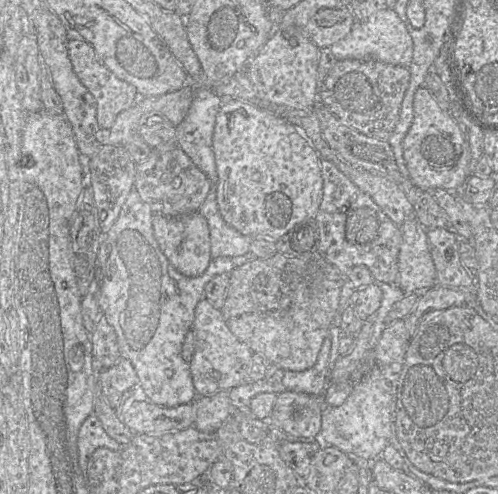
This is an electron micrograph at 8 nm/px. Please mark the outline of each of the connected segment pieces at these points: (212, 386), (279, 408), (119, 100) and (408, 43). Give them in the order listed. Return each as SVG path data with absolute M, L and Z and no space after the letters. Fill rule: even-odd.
M205 299L197 304L191 327L195 336L195 350L189 367L198 397L227 392L248 382L254 353L230 331L227 324L221 309Z
M283 391L267 421L298 440L316 440L326 406L323 395Z
M69 40L66 50L74 72L96 100L97 121L101 129L111 128L119 113L143 97L135 86L120 79L108 69L89 43L83 40Z
M393 8L378 11L366 22L356 22L351 32L330 48L338 60L378 60L383 63L408 67L413 58L413 41L406 24Z

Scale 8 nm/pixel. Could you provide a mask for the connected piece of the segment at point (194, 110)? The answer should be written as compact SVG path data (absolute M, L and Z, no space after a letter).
M199 88L189 111L176 128L178 146L213 183L217 169L212 149L216 116L226 99L209 88Z

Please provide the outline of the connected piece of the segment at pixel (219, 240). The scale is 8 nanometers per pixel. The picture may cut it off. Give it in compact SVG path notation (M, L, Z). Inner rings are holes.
M214 189L198 212L208 222L212 258L242 256L250 251L253 238L246 236L225 222L221 216Z

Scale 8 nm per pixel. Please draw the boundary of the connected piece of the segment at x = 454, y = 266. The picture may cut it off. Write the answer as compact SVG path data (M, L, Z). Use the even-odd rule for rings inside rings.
M436 228L427 230L427 237L438 285L476 291L475 275L467 271L459 259L459 236L449 229Z

